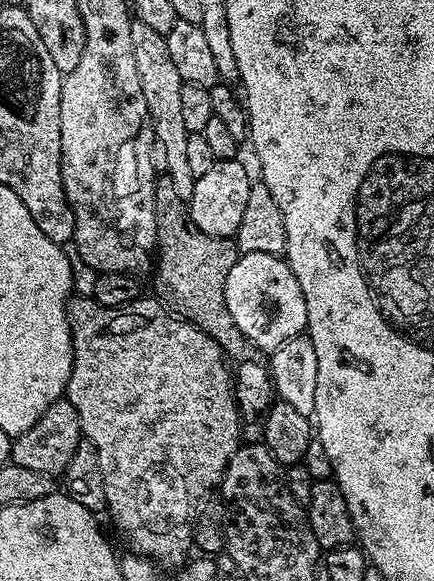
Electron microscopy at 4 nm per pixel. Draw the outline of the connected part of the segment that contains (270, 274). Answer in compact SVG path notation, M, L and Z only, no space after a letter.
M250 254L237 255L234 266L230 266L230 274L226 274L226 310L234 317L234 326L260 347L261 352L270 354L282 342L301 335L307 329L306 298L302 294L302 286L298 286L298 278L294 278L294 270L290 270L287 259L283 255Z

